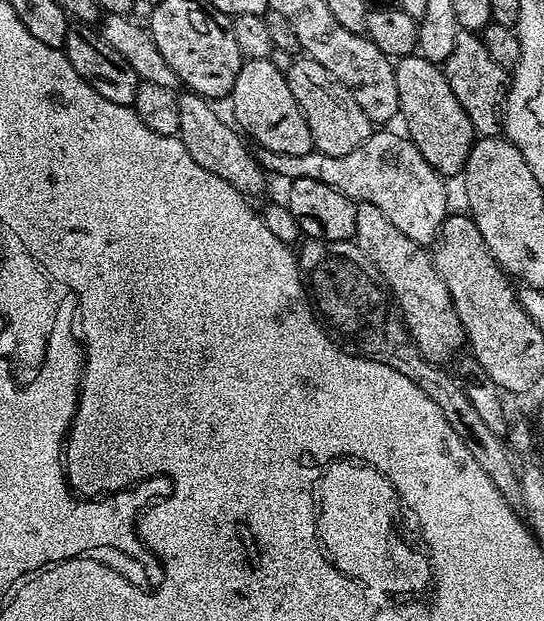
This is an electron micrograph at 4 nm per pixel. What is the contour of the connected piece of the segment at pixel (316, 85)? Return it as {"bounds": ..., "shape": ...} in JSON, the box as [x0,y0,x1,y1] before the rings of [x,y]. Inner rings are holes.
{"bounds":[286,58,374,156],"shape":[[[296,58],[290,70],[286,73],[290,94],[294,94],[294,102],[302,110],[306,118],[306,126],[310,126],[310,138],[315,151],[331,156],[345,156],[350,150],[358,150],[362,142],[366,142],[372,136],[374,125],[358,102],[354,102],[354,94],[342,86],[326,70],[326,66],[318,66],[318,62],[307,58]]]}

